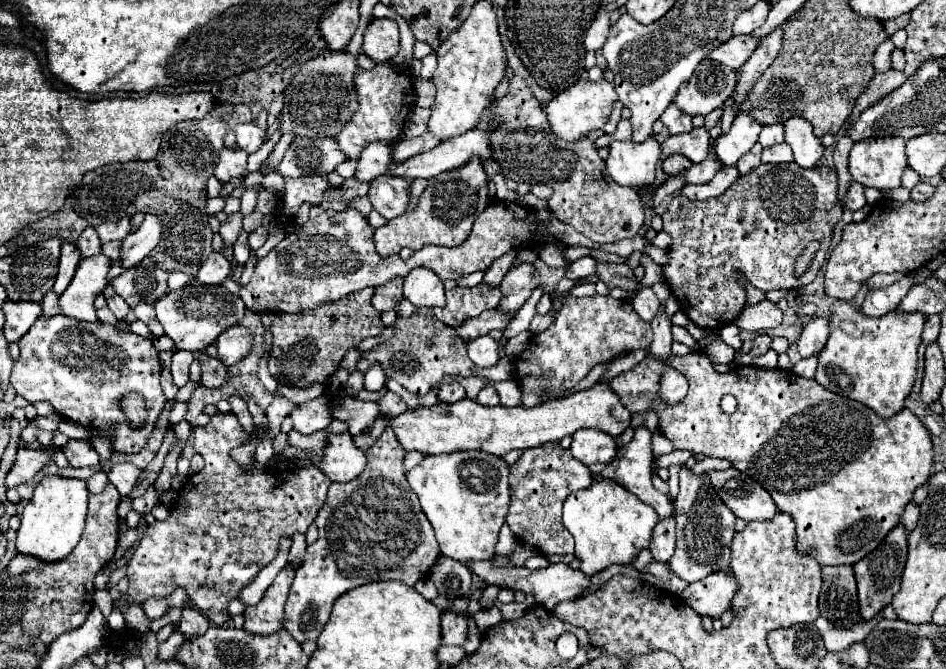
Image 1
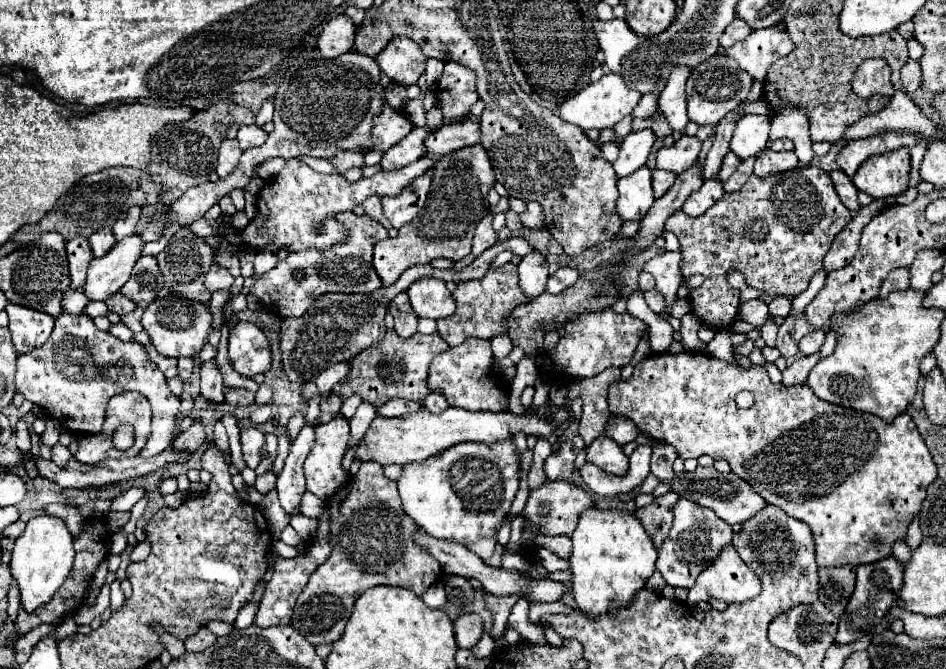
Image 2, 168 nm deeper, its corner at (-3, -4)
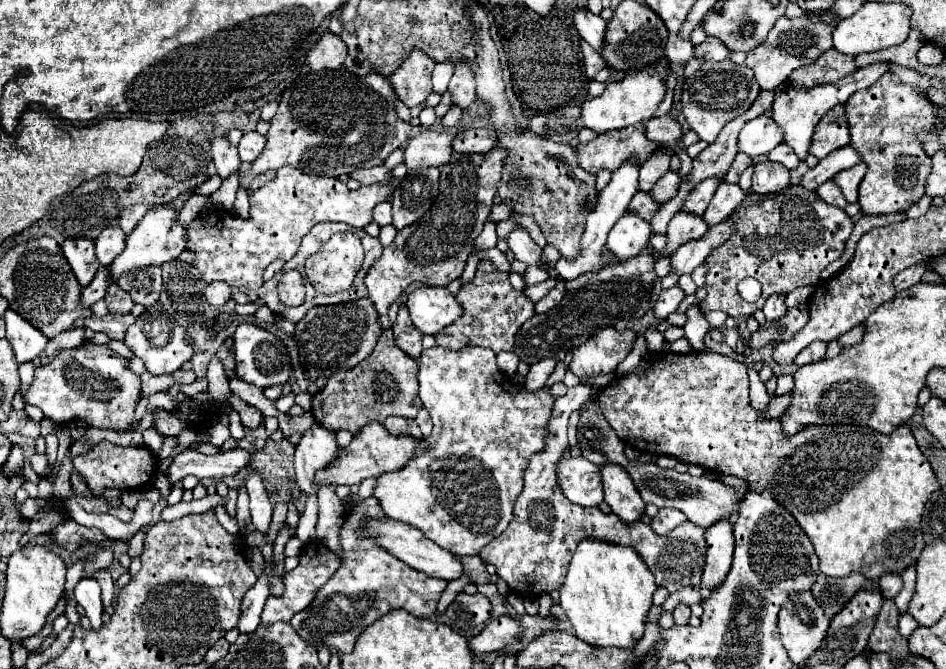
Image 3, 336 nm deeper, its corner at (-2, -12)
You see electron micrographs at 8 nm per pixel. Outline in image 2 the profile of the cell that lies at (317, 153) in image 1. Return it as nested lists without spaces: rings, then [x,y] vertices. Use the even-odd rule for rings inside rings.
[[[339,151],[331,159],[327,159],[339,175],[343,175],[351,167],[363,167],[363,153],[357,151]]]

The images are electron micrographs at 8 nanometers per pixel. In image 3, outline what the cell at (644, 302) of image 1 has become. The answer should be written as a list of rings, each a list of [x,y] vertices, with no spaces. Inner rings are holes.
[[[676,285],[676,287],[672,287],[672,289],[666,289],[666,291],[662,291],[660,293],[660,297],[658,297],[658,303],[656,303],[656,307],[654,307],[654,313],[656,313],[656,317],[660,317],[660,319],[666,319],[670,313],[674,313],[676,309],[678,309],[678,305],[682,303],[682,299],[686,297],[686,293]]]

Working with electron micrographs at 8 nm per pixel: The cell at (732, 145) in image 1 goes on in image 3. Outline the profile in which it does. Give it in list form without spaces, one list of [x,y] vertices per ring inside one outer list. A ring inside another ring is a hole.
[[[760,115],[748,121],[738,137],[740,151],[750,157],[766,155],[780,143],[782,143],[782,129],[774,123],[770,115]]]

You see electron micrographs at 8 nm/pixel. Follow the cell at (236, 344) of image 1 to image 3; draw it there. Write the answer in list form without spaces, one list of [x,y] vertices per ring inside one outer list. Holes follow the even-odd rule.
[[[252,323],[238,325],[234,333],[234,351],[236,351],[236,373],[246,383],[254,383],[256,387],[272,387],[272,385],[284,385],[290,379],[290,357],[280,337],[274,333],[256,327]]]

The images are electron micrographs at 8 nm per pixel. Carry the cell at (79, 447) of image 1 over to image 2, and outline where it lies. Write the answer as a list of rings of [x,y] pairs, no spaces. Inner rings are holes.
[[[53,445],[53,455],[51,455],[51,461],[53,461],[55,465],[65,467],[69,459],[73,459],[73,455],[71,455],[71,451],[69,451],[67,447],[63,447],[63,445]]]

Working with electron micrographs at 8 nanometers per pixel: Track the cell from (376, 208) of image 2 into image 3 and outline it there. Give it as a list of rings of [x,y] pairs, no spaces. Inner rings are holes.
[[[388,201],[376,205],[376,209],[374,209],[374,221],[376,221],[380,227],[392,223],[392,207],[390,207]]]

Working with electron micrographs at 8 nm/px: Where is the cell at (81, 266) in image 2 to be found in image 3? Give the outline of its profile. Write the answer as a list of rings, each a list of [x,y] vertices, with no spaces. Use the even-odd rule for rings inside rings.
[[[66,239],[62,243],[62,251],[64,251],[76,279],[80,281],[80,285],[82,287],[90,285],[96,271],[100,269],[100,263],[98,263],[96,253],[94,253],[94,241],[90,241],[90,239]]]

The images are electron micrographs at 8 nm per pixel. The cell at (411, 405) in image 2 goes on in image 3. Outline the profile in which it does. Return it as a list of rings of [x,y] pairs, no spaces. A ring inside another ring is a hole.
[[[388,417],[384,421],[386,431],[390,431],[390,435],[414,435],[414,437],[422,437],[418,431],[418,423],[414,419],[404,419],[404,417]]]

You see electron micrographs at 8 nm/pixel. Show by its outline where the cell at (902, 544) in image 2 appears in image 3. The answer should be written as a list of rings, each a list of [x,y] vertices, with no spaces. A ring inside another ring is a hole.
[[[892,573],[882,575],[878,579],[878,589],[880,589],[884,599],[894,599],[902,589],[902,577],[900,575],[892,575]]]

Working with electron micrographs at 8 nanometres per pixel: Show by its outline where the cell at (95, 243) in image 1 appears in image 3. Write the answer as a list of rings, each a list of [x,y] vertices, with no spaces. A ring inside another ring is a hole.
[[[120,227],[104,229],[96,239],[96,255],[102,267],[108,267],[126,247],[126,235]]]

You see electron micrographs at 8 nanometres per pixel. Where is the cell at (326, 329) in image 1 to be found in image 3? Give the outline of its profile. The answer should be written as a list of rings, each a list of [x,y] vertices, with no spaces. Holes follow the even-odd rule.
[[[364,297],[360,301],[342,303],[342,305],[326,305],[326,307],[312,307],[306,317],[296,323],[294,339],[300,349],[300,361],[308,377],[330,377],[340,371],[348,371],[354,365],[358,365],[362,359],[366,359],[372,349],[376,347],[376,341],[382,333],[382,327],[378,325],[378,313],[374,309],[374,303]]]

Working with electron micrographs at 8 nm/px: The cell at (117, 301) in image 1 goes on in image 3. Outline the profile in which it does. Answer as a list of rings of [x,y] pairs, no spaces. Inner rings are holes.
[[[116,283],[108,287],[104,301],[106,301],[106,305],[108,305],[108,311],[114,313],[114,315],[130,313],[130,309],[132,309],[132,305],[134,305],[132,299],[130,299],[130,295],[128,295],[122,287],[118,287]]]

